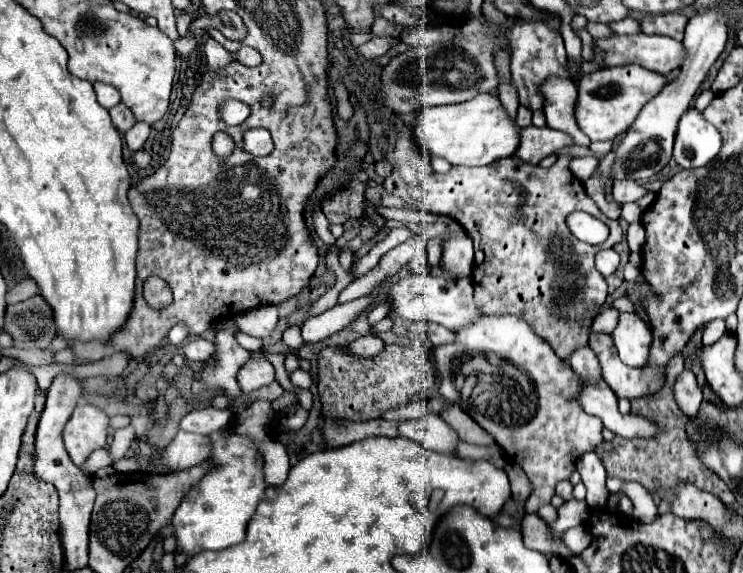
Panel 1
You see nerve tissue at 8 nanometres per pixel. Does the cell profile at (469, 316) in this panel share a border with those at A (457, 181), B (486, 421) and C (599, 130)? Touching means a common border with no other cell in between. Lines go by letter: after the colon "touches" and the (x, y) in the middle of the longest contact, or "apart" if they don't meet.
A: touches (473, 297)
B: touches (469, 324)
C: apart

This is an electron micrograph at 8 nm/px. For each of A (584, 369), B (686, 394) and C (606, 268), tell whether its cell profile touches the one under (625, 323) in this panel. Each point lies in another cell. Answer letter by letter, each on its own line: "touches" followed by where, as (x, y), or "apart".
A: apart
B: apart
C: apart

